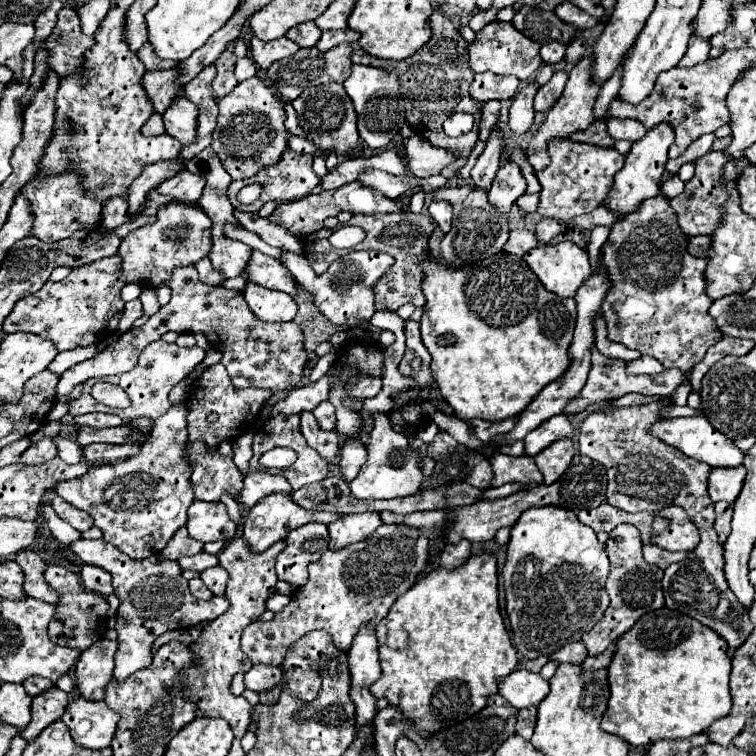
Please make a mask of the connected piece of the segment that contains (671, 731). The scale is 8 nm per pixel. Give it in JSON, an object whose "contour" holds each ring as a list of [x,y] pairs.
{"contour":[[[667,607],[647,613],[617,643],[617,651],[609,665],[611,697],[601,721],[601,729],[623,737],[633,747],[651,745],[661,739],[681,739],[703,733],[713,721],[731,713],[731,657],[727,651],[729,647],[725,639],[693,617],[685,617],[683,613]]]}

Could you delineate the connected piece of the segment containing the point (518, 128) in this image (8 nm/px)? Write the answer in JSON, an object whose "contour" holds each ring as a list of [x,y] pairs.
{"contour":[[[527,83],[513,99],[513,105],[509,109],[509,129],[515,135],[523,135],[533,127],[535,121],[535,109],[533,109],[533,97],[537,93],[537,87]]]}

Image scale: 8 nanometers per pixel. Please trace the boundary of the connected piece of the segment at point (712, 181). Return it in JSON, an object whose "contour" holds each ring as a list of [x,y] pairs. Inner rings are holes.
{"contour":[[[709,151],[707,155],[699,157],[695,161],[693,179],[685,183],[685,191],[681,195],[671,199],[671,207],[677,213],[677,223],[687,237],[711,235],[715,231],[715,227],[719,225],[719,219],[721,219],[721,213],[723,213],[721,205],[727,197],[727,191],[723,189],[719,179],[721,179],[721,165],[725,165],[727,159],[729,159],[729,155],[725,155],[723,151]]]}

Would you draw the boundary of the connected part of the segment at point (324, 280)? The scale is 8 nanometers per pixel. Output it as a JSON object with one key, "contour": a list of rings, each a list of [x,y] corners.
{"contour":[[[367,249],[367,251],[351,251],[349,255],[337,259],[321,277],[313,273],[309,267],[309,261],[303,255],[297,253],[285,253],[281,251],[281,259],[285,267],[291,271],[291,275],[297,279],[297,283],[315,297],[315,305],[319,311],[333,323],[341,327],[361,327],[369,323],[369,319],[375,313],[375,293],[373,285],[375,281],[393,265],[393,257],[387,253],[377,253],[377,249]]]}

